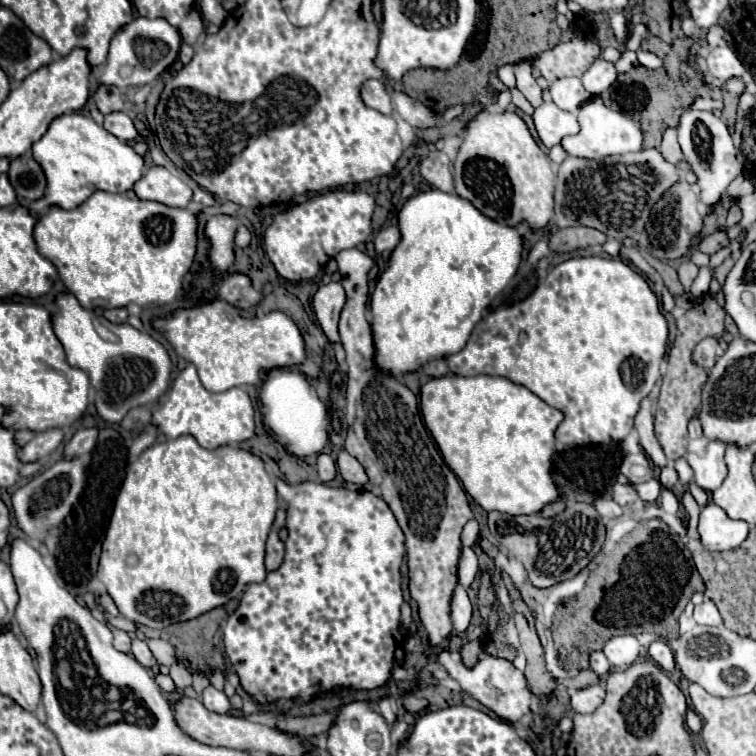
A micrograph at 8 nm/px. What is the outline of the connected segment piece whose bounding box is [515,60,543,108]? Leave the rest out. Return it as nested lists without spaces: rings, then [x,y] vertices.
[[[529,60],[515,64],[515,76],[517,76],[517,88],[529,100],[529,104],[533,108],[543,104],[543,90],[539,88],[537,80],[531,74],[531,62]]]

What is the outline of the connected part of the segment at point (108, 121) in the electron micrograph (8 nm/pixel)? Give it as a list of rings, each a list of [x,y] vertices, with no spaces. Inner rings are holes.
[[[111,112],[105,116],[103,128],[109,130],[113,136],[117,136],[123,142],[131,142],[137,136],[137,130],[133,126],[133,120],[125,112]]]

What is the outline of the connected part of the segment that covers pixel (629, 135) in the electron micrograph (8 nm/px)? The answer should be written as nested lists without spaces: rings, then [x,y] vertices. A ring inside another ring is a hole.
[[[599,96],[581,106],[579,124],[581,124],[581,132],[577,136],[567,136],[561,142],[561,146],[571,156],[605,158],[611,154],[625,154],[625,152],[635,152],[635,150],[643,148],[643,130],[641,130],[639,122],[631,120],[629,116],[625,116],[621,112],[607,108]]]

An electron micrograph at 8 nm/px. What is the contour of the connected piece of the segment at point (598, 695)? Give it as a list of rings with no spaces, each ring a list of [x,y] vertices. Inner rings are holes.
[[[599,684],[581,688],[581,690],[573,690],[571,692],[571,708],[575,712],[587,714],[587,712],[593,712],[603,702],[603,698],[605,698],[605,690]]]

